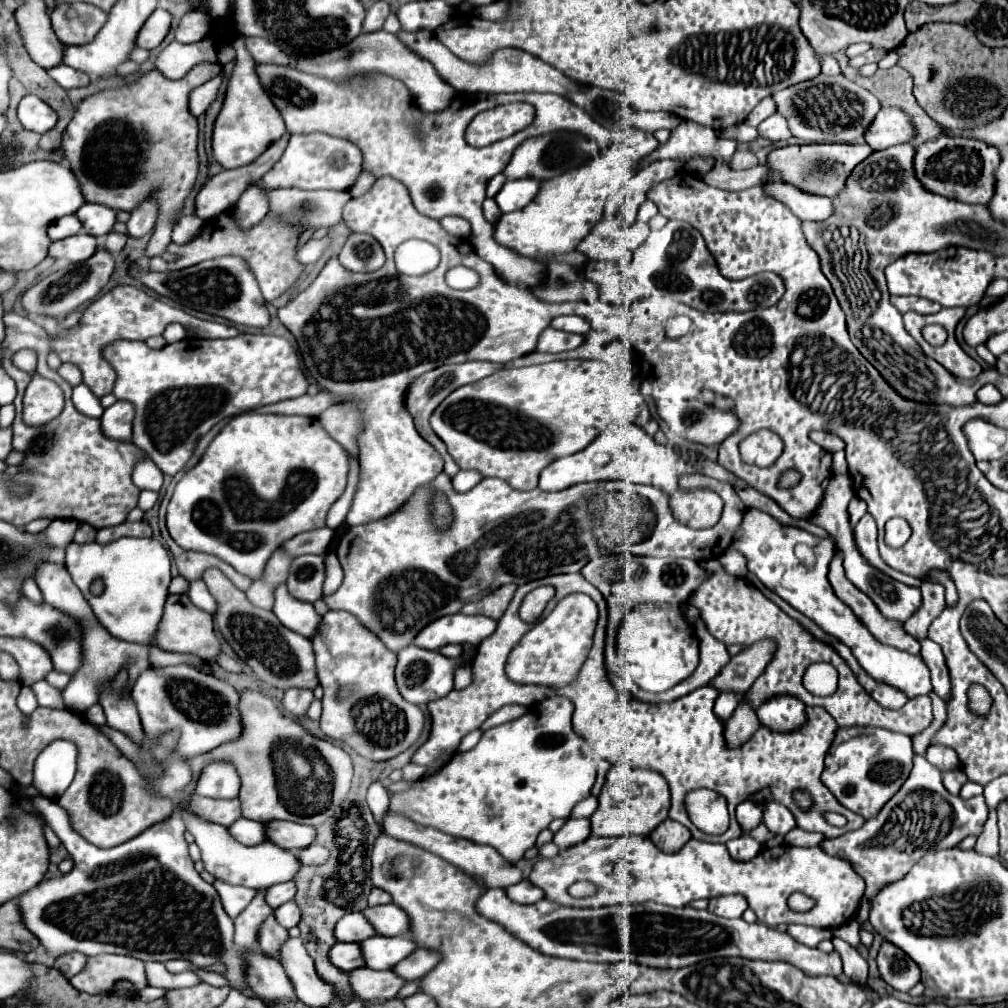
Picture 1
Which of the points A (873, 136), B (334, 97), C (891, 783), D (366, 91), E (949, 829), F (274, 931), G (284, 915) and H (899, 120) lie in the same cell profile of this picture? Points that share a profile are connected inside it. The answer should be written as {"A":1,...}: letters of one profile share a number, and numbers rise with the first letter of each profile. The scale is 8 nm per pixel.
{"A":1,"B":2,"C":3,"D":2,"E":4,"F":5,"G":6,"H":1}

